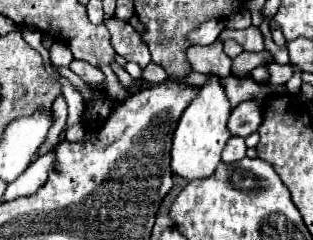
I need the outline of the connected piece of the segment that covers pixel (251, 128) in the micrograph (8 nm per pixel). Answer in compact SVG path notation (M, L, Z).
M248 100L232 110L228 120L228 132L230 136L246 138L254 134L260 124L262 124L262 105L256 100Z

